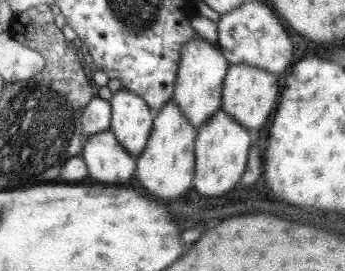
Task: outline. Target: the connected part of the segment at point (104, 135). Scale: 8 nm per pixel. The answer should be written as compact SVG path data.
M110 130L88 136L82 147L82 157L93 180L127 185L134 179L136 157L123 148Z

